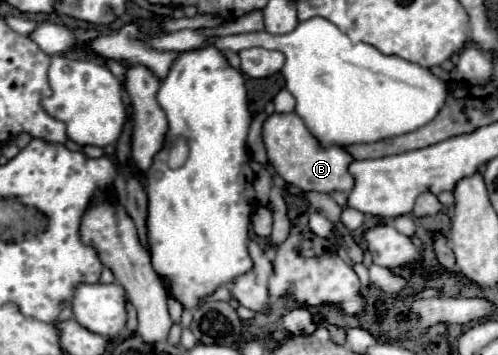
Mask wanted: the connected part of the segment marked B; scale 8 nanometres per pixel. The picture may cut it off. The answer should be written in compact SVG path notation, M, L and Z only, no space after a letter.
M271 114L263 122L261 136L269 162L287 184L293 184L305 192L315 190L325 194L333 190L349 192L353 188L353 178L347 172L347 166L353 158L341 146L321 146L297 114Z

